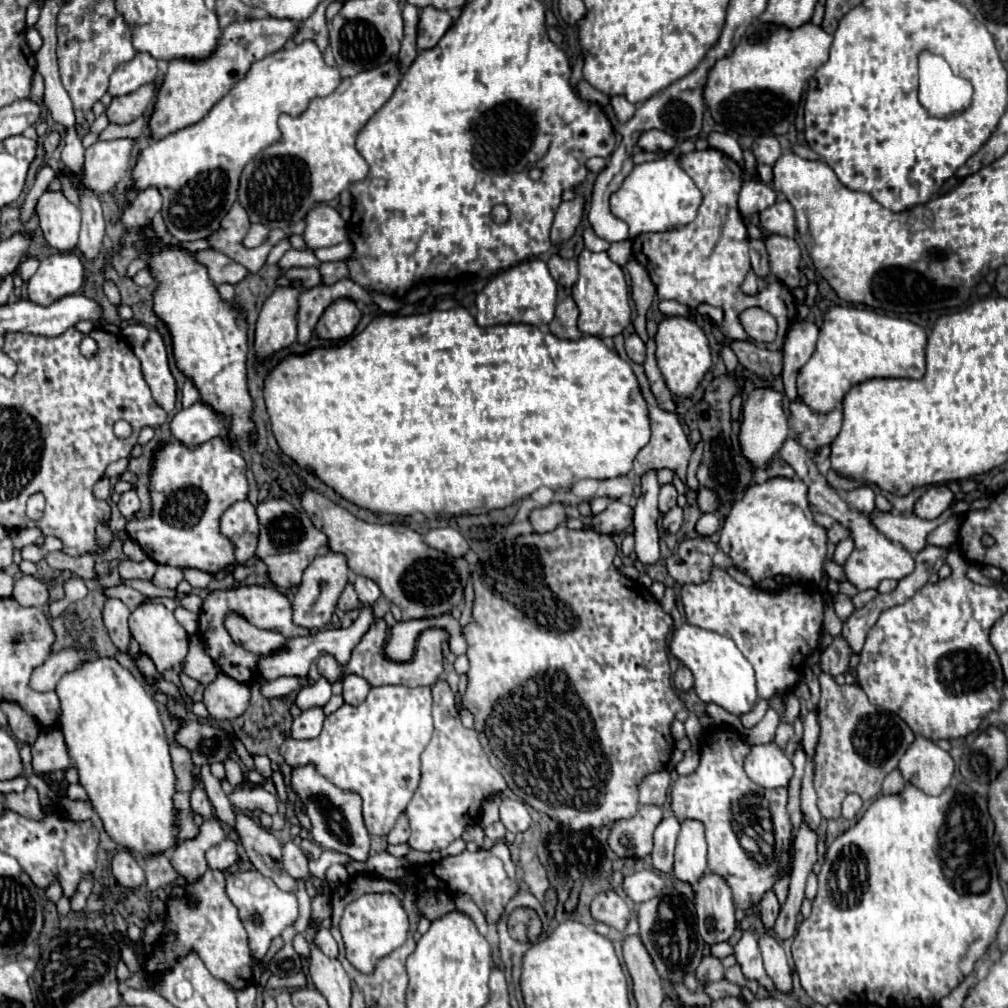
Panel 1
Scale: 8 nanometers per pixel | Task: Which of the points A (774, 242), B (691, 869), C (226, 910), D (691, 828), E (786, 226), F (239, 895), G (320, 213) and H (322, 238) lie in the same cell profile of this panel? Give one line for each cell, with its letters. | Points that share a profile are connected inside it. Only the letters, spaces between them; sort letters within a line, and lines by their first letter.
A
B D
C
E
F
G H

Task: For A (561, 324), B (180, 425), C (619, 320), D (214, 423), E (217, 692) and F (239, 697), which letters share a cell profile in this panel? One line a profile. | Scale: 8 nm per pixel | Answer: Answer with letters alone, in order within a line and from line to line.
A
B D
C
E F

